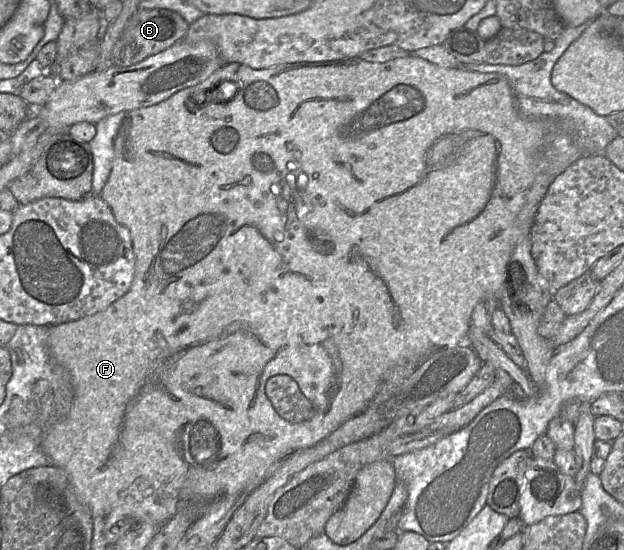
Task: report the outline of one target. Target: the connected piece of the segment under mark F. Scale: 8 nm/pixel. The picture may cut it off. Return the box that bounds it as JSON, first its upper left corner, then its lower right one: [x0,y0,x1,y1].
[41,55,604,525]

